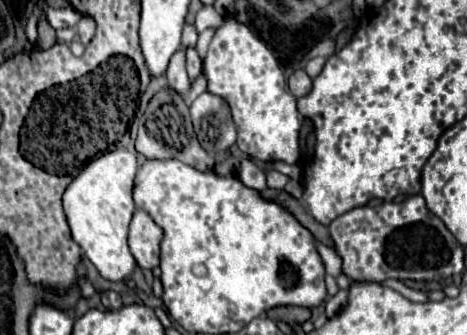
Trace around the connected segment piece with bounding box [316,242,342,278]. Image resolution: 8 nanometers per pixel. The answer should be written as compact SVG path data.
M316 242L316 250L318 250L318 254L320 254L320 258L322 258L324 266L326 266L326 272L328 272L328 274L332 274L334 278L338 278L342 260L340 260L340 258L338 258L338 254L334 252L334 248L328 248L328 246L324 246L324 244Z

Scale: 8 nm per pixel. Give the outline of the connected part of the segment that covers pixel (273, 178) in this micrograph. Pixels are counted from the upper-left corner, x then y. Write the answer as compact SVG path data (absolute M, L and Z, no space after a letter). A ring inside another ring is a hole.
M272 170L272 172L266 174L266 184L268 184L268 188L282 190L282 188L286 186L286 182L288 182L288 176L284 176L284 174L276 172L276 170Z

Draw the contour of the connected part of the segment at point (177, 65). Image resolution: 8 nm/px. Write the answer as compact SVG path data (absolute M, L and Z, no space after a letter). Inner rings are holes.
M184 48L178 50L166 70L166 80L168 80L168 88L174 88L174 92L178 92L180 96L184 96L190 90L190 78L186 74L186 60L184 60Z

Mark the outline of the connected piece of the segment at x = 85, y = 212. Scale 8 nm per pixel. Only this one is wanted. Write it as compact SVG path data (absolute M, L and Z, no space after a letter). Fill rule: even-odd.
M128 150L108 152L82 168L64 192L64 212L72 228L72 238L82 248L86 258L96 266L102 278L120 282L134 274L136 260L128 250L128 224L136 210L134 180L138 164Z

